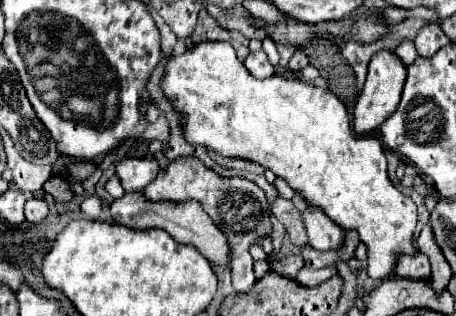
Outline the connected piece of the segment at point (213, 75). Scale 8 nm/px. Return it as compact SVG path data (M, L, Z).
M201 42L179 58L173 56L167 64L163 90L175 102L175 108L183 114L183 130L189 144L199 144L231 158L249 158L265 168L271 168L275 176L287 180L293 190L299 190L311 206L323 208L323 212L335 224L357 230L359 238L367 244L367 270L371 278L379 280L393 274L395 256L411 252L411 248L415 252L415 202L401 194L387 178L387 160L381 142L365 134L357 136L351 130L347 106L333 92L309 86L297 78L285 78L277 74L257 80L247 72L243 62L239 62L229 42Z

